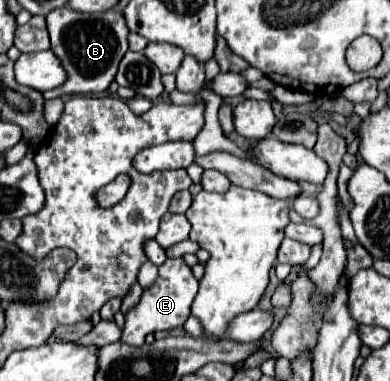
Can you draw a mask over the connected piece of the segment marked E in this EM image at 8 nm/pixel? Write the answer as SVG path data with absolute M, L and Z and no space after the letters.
M168 257L160 267L158 267L158 279L148 287L144 289L140 301L128 309L126 313L126 323L124 323L124 329L122 329L122 343L128 343L128 345L144 345L144 339L148 333L156 333L156 331L170 331L170 329L176 329L176 327L182 327L184 321L188 319L190 315L190 307L192 307L192 301L198 293L198 281L196 277L192 275L192 269L186 265L186 261L182 257Z

